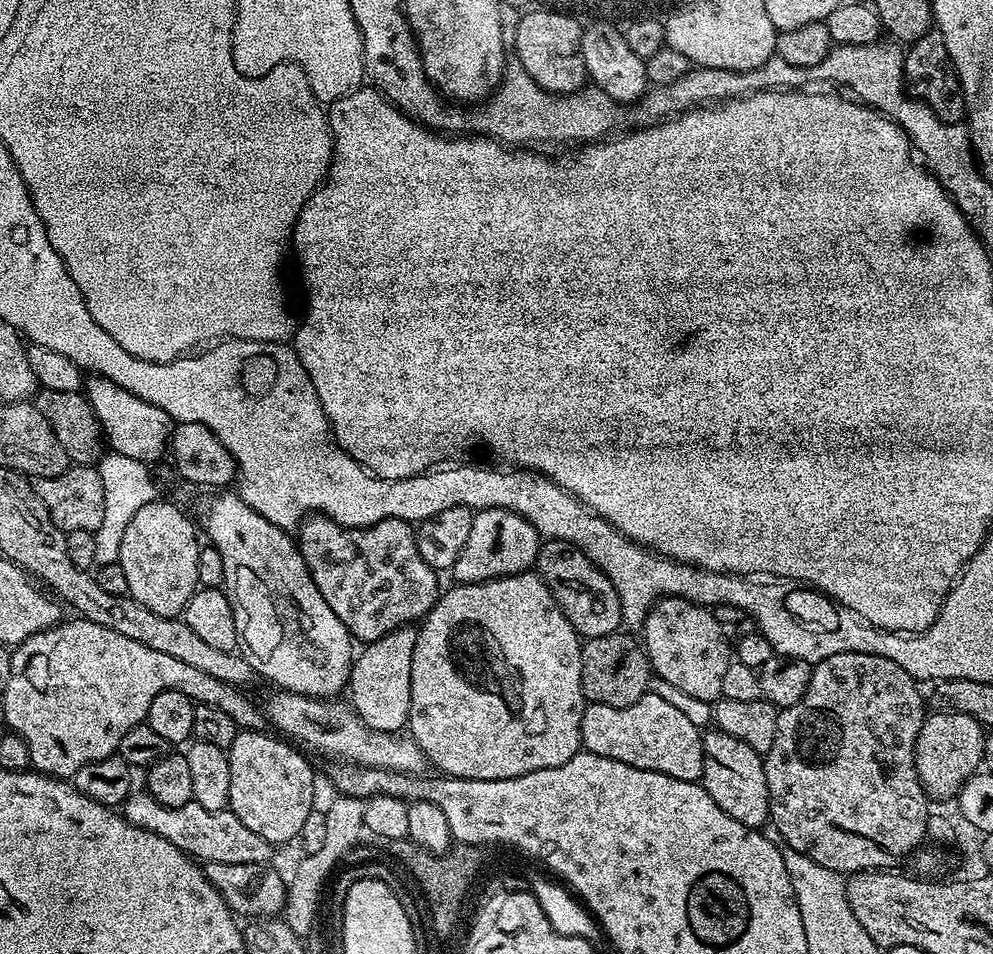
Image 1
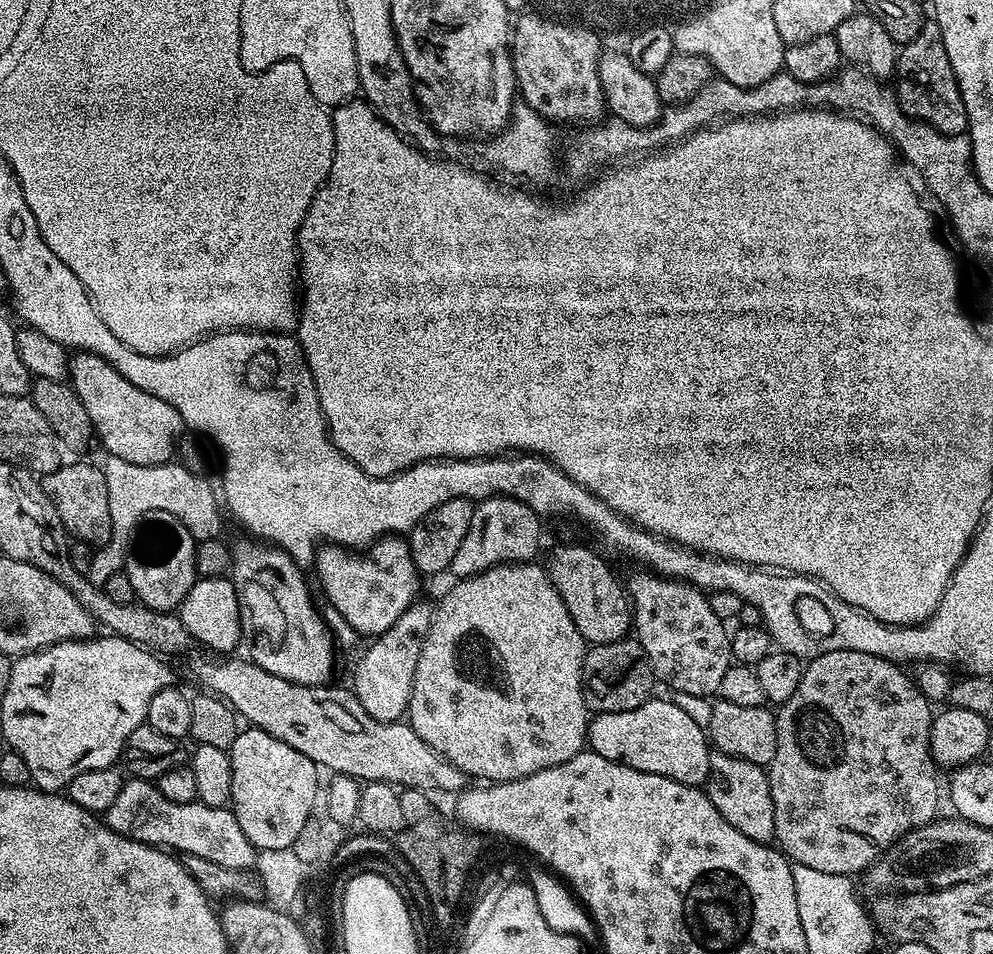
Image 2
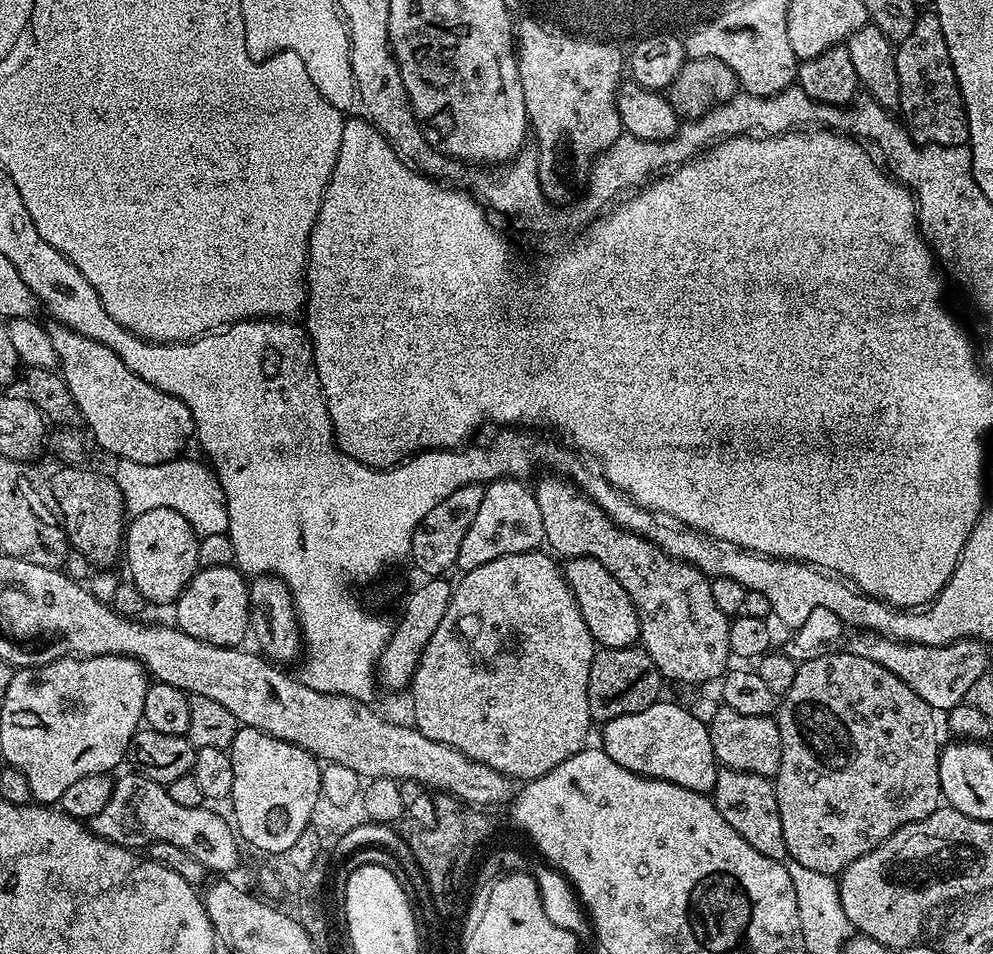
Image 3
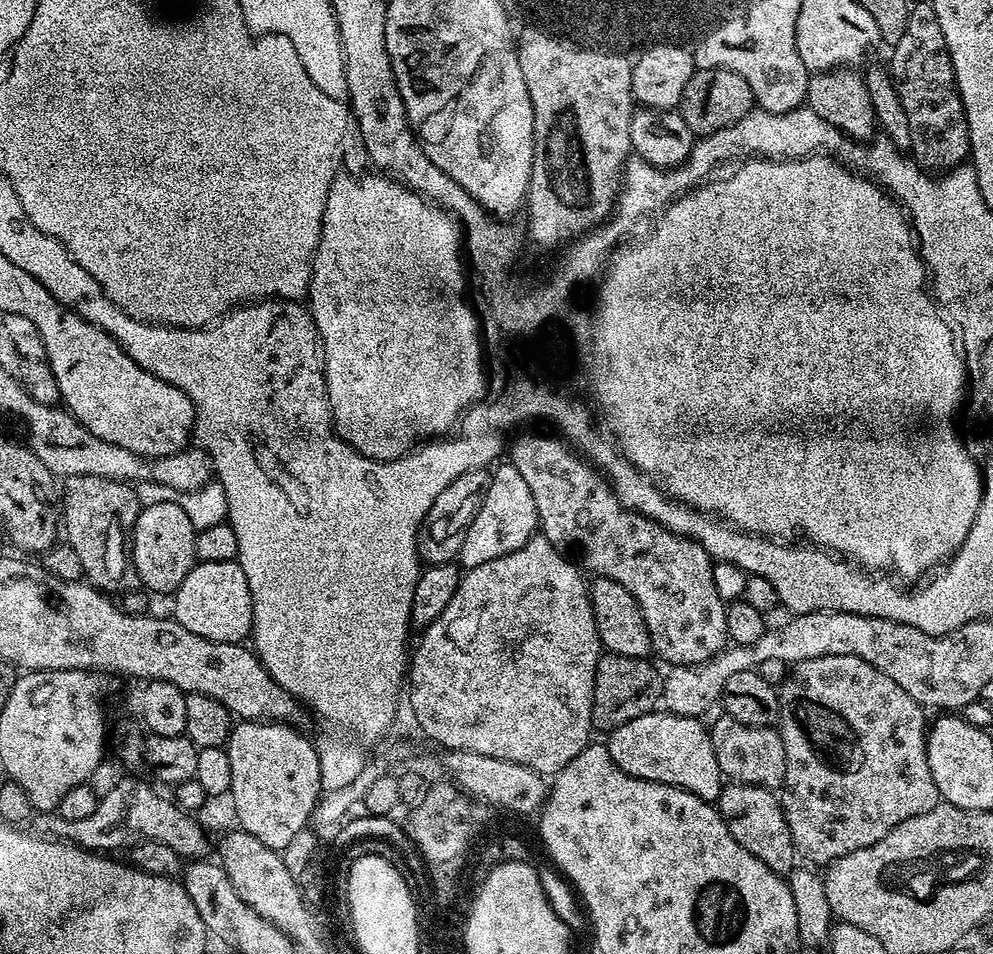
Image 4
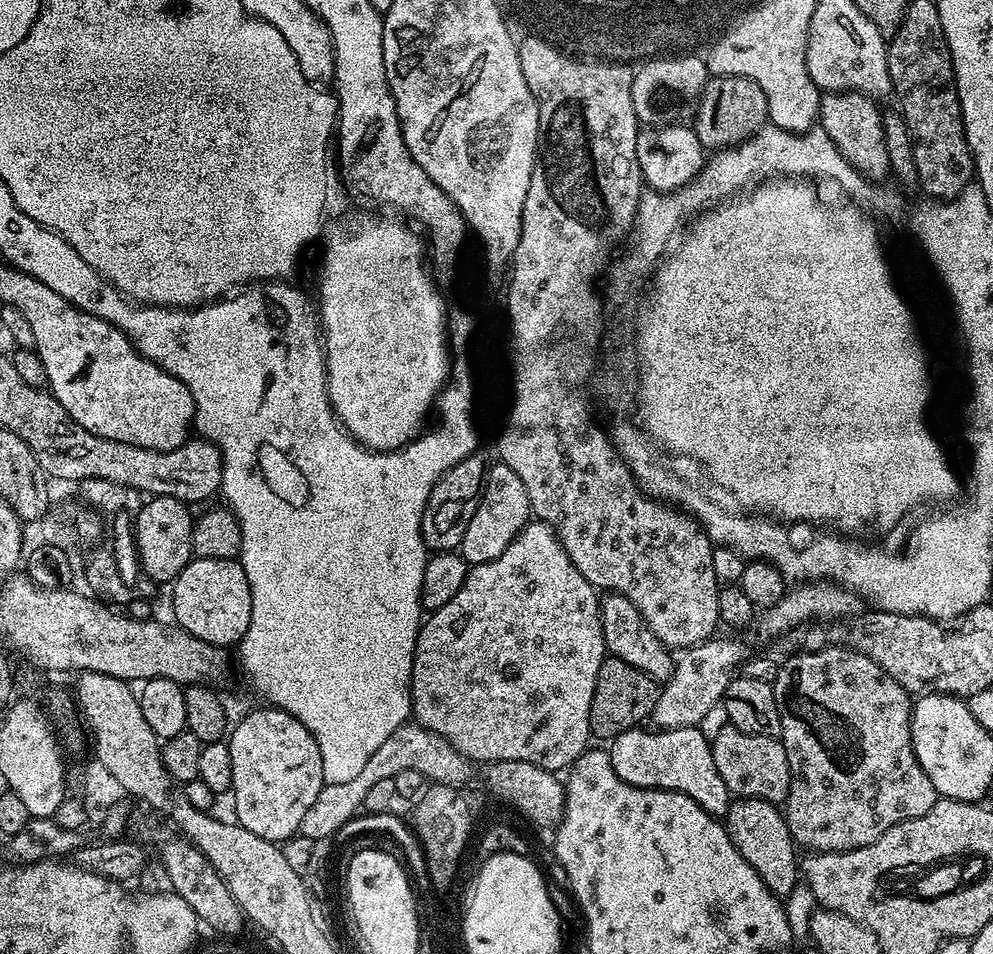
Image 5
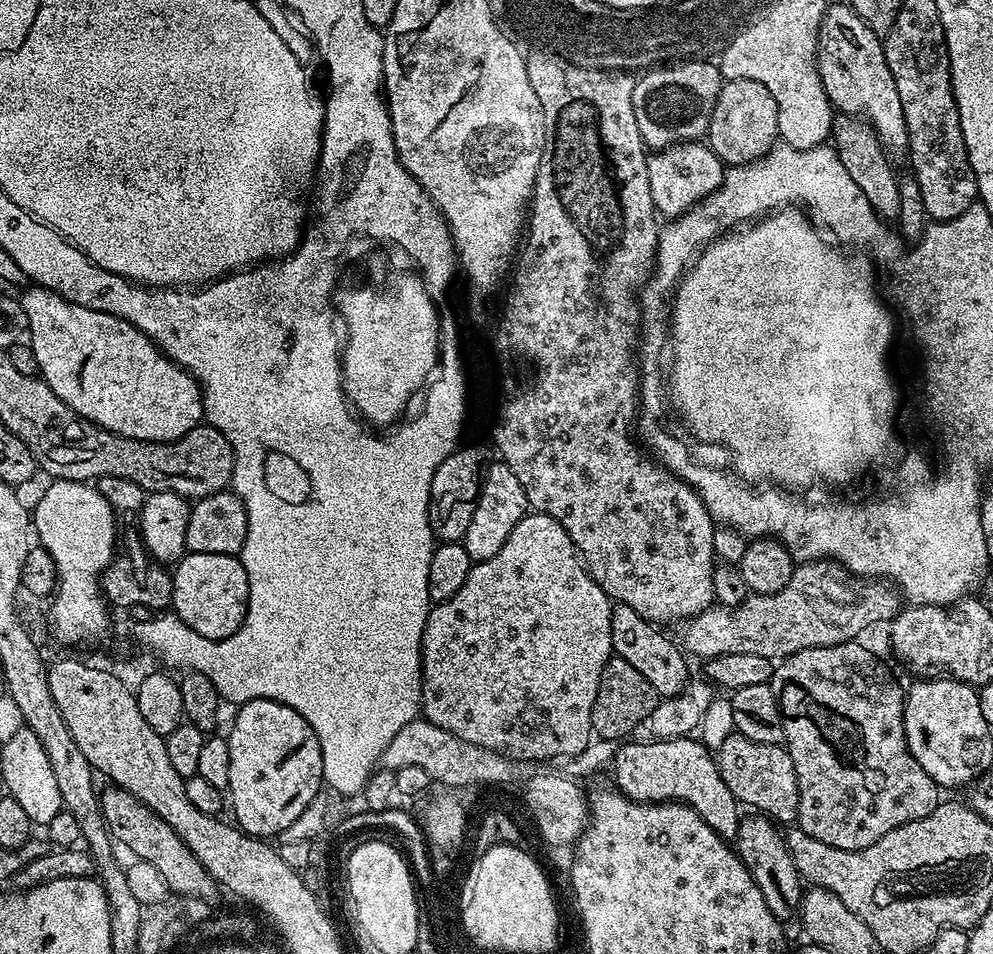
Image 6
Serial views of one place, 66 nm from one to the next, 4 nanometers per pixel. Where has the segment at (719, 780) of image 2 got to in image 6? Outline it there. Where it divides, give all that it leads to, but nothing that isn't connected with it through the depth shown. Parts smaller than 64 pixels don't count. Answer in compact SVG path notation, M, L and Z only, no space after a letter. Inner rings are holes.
M763 814L748 815L741 819L738 826L734 851L746 866L750 878L754 878L758 890L762 890L762 899L766 906L770 906L770 914L774 914L774 918L781 922L787 922L797 915L802 899L802 881L798 866L794 866L785 833Z

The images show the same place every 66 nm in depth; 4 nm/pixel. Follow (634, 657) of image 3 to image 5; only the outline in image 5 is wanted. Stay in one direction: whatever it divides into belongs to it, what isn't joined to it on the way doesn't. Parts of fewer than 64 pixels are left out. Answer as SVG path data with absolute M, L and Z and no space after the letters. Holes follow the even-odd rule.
M605 655L598 670L598 682L594 686L594 698L590 702L590 730L595 739L611 742L618 734L643 725L651 717L658 702L661 685L642 670L622 662L622 658Z

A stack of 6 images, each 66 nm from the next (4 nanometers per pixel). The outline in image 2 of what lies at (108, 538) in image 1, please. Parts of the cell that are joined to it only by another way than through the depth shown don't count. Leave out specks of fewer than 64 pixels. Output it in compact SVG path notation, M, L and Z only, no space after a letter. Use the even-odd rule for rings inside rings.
M108 456L103 463L104 477L109 491L111 537L92 553L88 580L103 588L114 574L125 571L130 559L128 544L142 516L152 513L170 513L182 522L196 541L215 540L221 533L220 500L211 484L202 476L188 470L183 463L165 462L156 467L137 466L117 456Z

